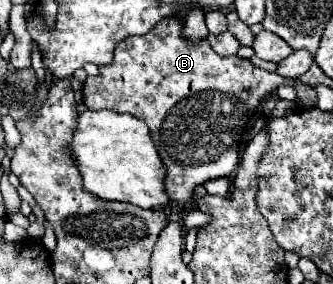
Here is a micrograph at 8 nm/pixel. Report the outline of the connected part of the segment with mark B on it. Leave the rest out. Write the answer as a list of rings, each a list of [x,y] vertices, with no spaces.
[[[179,18],[159,20],[151,32],[131,36],[115,48],[115,60],[99,66],[97,76],[87,76],[83,100],[89,110],[129,112],[149,126],[157,152],[167,168],[165,192],[171,204],[193,202],[193,190],[207,180],[231,176],[239,166],[239,146],[251,126],[253,110],[259,110],[279,86],[295,86],[299,106],[317,106],[315,88],[295,78],[265,72],[239,56],[219,56],[207,38],[197,42],[183,36]]]

